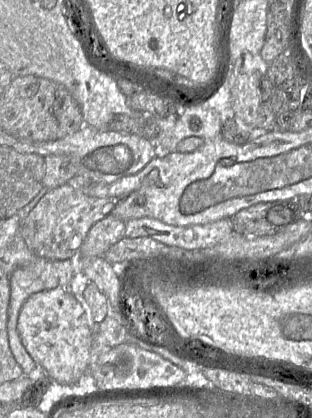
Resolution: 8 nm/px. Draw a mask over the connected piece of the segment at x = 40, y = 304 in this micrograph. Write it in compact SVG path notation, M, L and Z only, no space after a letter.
M57 288L32 294L20 309L17 330L35 363L62 384L76 383L89 371L94 345L94 325L83 305L68 290Z

